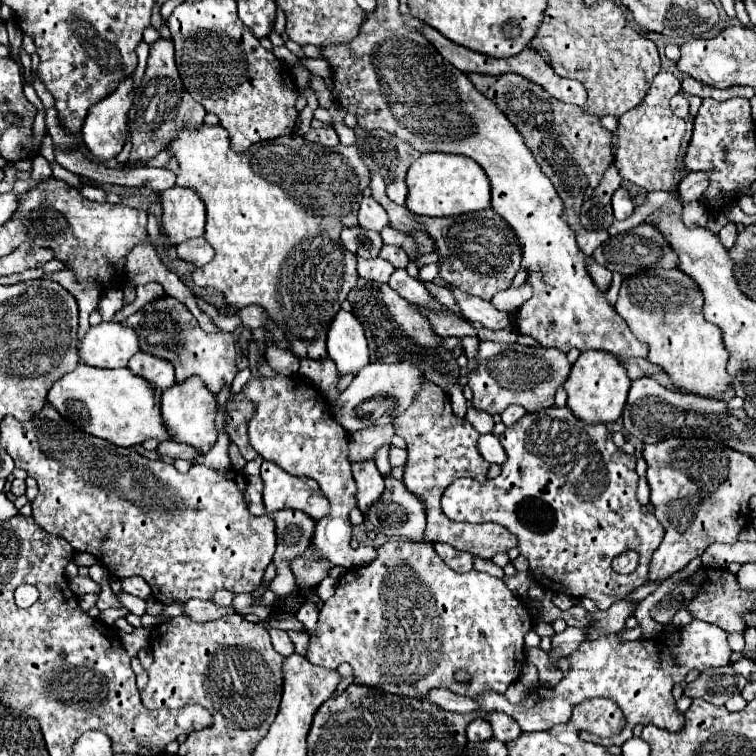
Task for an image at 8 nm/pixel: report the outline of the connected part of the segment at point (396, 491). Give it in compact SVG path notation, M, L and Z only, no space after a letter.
M386 477L386 491L368 513L368 521L388 537L406 537L424 541L426 513L422 503L406 491L402 481Z

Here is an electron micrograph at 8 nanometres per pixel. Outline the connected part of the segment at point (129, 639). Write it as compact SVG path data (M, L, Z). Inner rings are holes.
M144 627L135 628L132 633L122 635L122 643L126 647L126 651L130 653L138 653L142 647L149 645L150 631Z

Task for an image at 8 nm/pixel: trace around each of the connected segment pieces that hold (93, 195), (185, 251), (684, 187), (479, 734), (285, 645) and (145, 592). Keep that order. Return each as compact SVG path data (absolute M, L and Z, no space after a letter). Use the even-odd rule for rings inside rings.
M82 185L80 195L86 199L92 199L92 201L106 201L106 193L98 187L92 187L92 185Z
M196 237L196 239L190 239L190 241L182 241L182 243L178 243L176 251L178 251L178 257L180 259L190 261L196 267L202 267L210 259L214 259L214 249L212 249L212 245L204 237Z
M690 171L678 185L678 195L692 203L702 197L702 193L708 189L708 173L706 171Z
M474 719L468 729L466 729L468 741L486 741L492 737L492 729L490 723L486 719Z
M270 629L270 637L272 637L272 645L274 649L284 655L290 657L294 653L294 643L290 641L290 637L286 635L286 631L278 631L278 629Z
M142 577L122 579L122 591L130 593L130 595L136 595L140 599L148 599L150 597L150 587L148 587L148 583Z

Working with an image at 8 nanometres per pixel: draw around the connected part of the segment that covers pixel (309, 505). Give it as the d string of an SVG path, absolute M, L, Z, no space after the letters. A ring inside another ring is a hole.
M270 461L262 463L260 477L264 481L264 505L268 513L300 509L316 521L328 515L328 499L314 479L294 477Z

